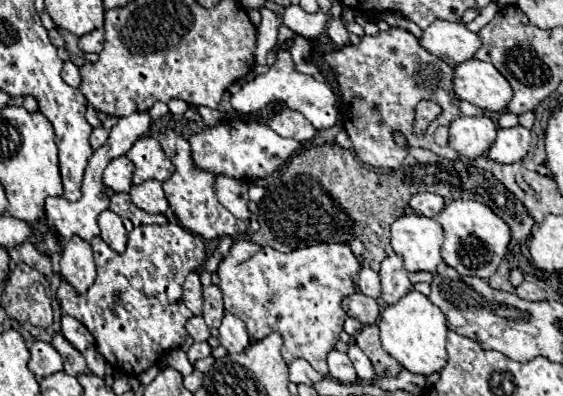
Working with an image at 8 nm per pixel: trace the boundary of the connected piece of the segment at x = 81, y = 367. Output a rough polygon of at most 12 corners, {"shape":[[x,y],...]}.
{"shape":[[62,333],[52,345],[64,359],[64,371],[72,377],[90,373],[78,353]]}

